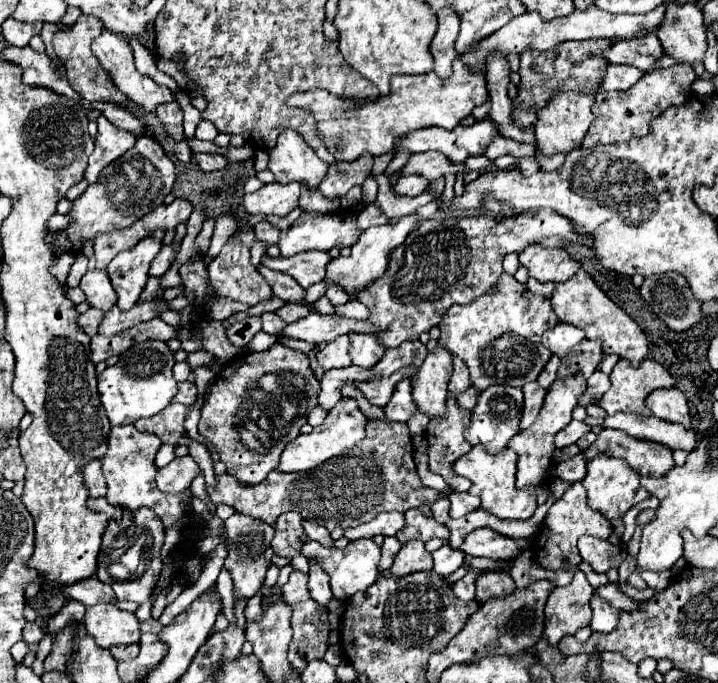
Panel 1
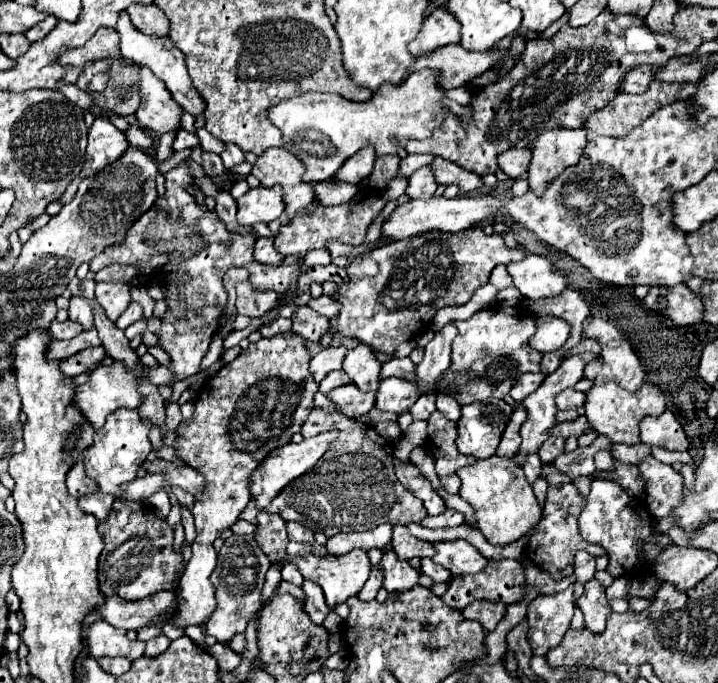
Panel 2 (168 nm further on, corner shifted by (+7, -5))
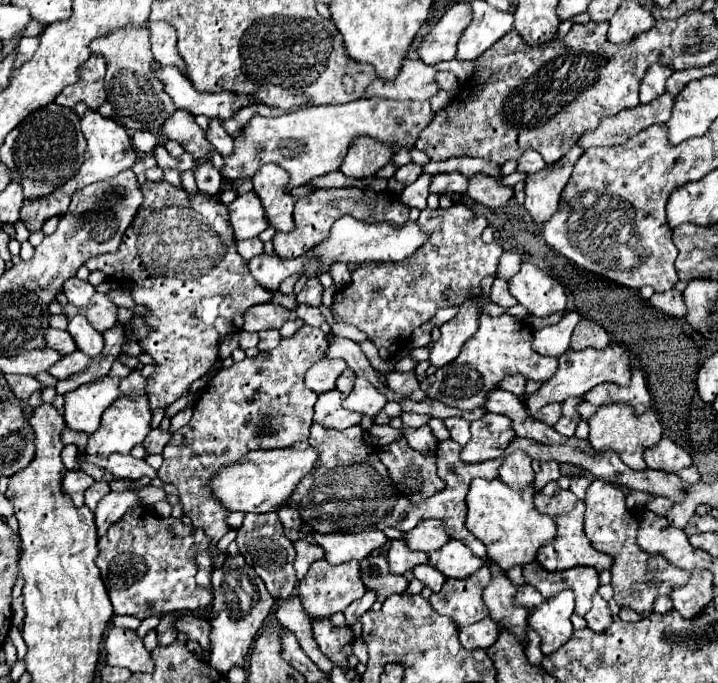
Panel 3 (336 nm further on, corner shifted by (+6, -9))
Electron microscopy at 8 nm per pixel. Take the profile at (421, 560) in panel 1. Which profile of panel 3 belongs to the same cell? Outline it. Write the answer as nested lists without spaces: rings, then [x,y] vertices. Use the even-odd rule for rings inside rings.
[[[367,557],[361,561],[361,579],[367,589],[377,591],[377,599],[385,601],[393,593],[405,593],[409,581],[403,575],[389,573],[385,557]]]

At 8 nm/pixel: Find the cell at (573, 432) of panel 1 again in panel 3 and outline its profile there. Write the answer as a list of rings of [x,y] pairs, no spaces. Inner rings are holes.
[[[535,461],[533,471],[535,471],[535,479],[533,479],[535,491],[545,487],[545,483],[549,483],[553,479],[559,479],[559,475],[561,475],[557,461]]]

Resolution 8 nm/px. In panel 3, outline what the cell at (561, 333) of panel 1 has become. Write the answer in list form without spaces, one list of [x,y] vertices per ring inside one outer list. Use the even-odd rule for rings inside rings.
[[[573,311],[565,313],[563,319],[557,325],[543,327],[533,333],[533,351],[539,355],[549,355],[549,357],[559,357],[565,351],[569,351],[569,341],[571,333],[581,317],[577,317]]]

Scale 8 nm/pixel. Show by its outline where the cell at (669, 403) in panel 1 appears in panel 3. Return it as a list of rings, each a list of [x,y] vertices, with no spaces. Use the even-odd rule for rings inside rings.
[[[663,437],[657,445],[649,447],[643,453],[643,457],[645,457],[647,467],[661,469],[667,473],[677,473],[679,469],[691,465],[691,455],[669,437]]]

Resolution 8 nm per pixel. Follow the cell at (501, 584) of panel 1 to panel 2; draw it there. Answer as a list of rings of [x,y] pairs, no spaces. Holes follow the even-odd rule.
[[[474,601],[462,611],[464,619],[474,619],[482,623],[482,627],[490,633],[500,619],[506,615],[506,605],[504,603],[488,603],[488,601]]]

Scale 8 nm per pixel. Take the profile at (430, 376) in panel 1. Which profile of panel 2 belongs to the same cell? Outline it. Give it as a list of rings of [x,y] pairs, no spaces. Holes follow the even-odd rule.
[[[448,323],[446,327],[442,327],[434,339],[424,347],[424,359],[422,363],[416,367],[416,375],[418,375],[418,389],[422,393],[430,391],[432,383],[436,383],[444,371],[450,367],[450,351],[452,351],[452,339],[456,337],[456,325]]]

